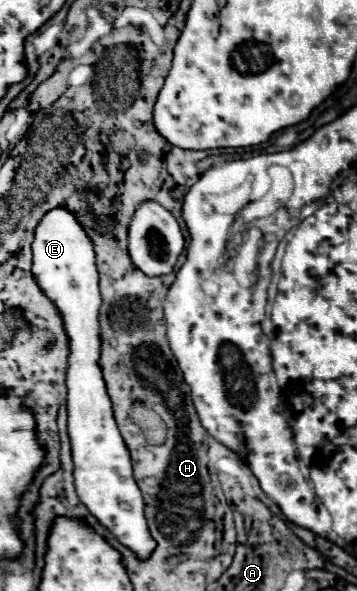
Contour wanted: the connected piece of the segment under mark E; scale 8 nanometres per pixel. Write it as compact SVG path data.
M52 208L36 226L34 236L34 278L38 286L52 298L64 318L64 328L70 338L68 360L68 432L74 458L74 480L78 498L86 508L130 550L148 558L152 552L152 536L144 518L144 502L140 488L134 482L128 448L118 432L112 416L112 404L106 394L102 372L98 366L100 356L100 290L98 272L94 262L94 246L76 216L64 208Z

